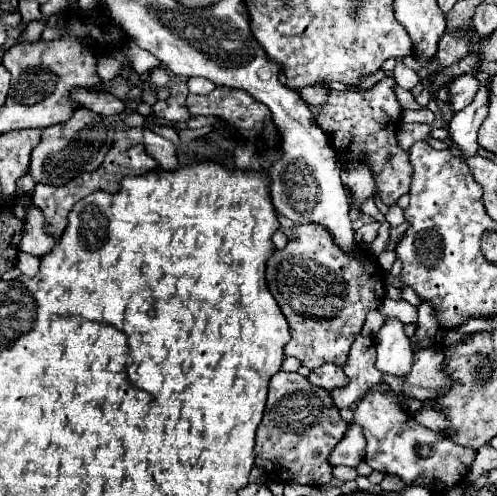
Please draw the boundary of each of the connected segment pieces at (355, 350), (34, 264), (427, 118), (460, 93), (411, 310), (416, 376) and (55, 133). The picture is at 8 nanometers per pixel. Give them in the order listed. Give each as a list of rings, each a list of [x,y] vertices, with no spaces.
[[[367,336],[355,338],[349,352],[347,366],[345,366],[345,374],[349,378],[349,384],[343,390],[331,392],[331,398],[339,410],[353,406],[361,396],[365,396],[375,384],[381,382],[383,374],[379,374],[379,370],[375,368],[373,338],[367,338]]]
[[[19,252],[19,262],[17,262],[17,268],[21,270],[21,274],[33,278],[37,272],[39,272],[39,258],[31,256],[31,254],[25,254],[25,252]]]
[[[419,108],[419,110],[405,110],[403,116],[401,116],[403,122],[427,122],[427,124],[431,124],[433,118],[435,118],[435,114],[429,108],[425,108],[425,110],[423,108]]]
[[[465,74],[465,76],[455,78],[447,90],[447,96],[449,96],[447,102],[451,106],[451,112],[459,112],[465,106],[469,106],[473,102],[477,90],[479,90],[479,80],[473,74]]]
[[[385,298],[379,310],[381,310],[381,314],[385,314],[385,316],[397,318],[403,326],[407,326],[407,324],[417,324],[417,308],[411,306],[409,302],[405,302],[405,300]]]
[[[425,348],[415,354],[413,368],[405,380],[389,376],[383,378],[395,392],[405,392],[407,396],[419,398],[419,400],[435,400],[443,396],[443,390],[451,388],[451,378],[443,370],[445,352],[443,348]]]
[[[79,108],[67,122],[61,122],[43,130],[43,138],[39,146],[31,152],[29,174],[35,178],[35,182],[63,186],[71,178],[77,178],[83,172],[95,170],[101,164],[107,150],[111,148],[111,144],[113,144],[111,124],[103,116],[87,108]]]

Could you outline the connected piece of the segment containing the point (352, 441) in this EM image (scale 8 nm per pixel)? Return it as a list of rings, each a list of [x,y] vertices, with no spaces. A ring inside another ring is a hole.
[[[357,422],[349,424],[347,434],[343,436],[343,442],[331,450],[331,466],[359,466],[365,458],[365,438],[361,432],[361,426]]]

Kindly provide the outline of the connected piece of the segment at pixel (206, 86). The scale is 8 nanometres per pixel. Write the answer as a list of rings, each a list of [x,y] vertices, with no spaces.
[[[189,78],[187,86],[189,86],[189,92],[193,94],[209,94],[215,88],[215,84],[209,82],[207,78]]]

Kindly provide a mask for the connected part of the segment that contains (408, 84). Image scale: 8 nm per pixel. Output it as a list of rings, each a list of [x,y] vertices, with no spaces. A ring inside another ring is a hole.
[[[395,66],[393,78],[395,78],[397,86],[401,86],[401,88],[405,88],[405,90],[409,90],[409,92],[419,84],[417,72],[415,72],[415,70],[409,70],[409,68],[405,68],[405,66]]]

